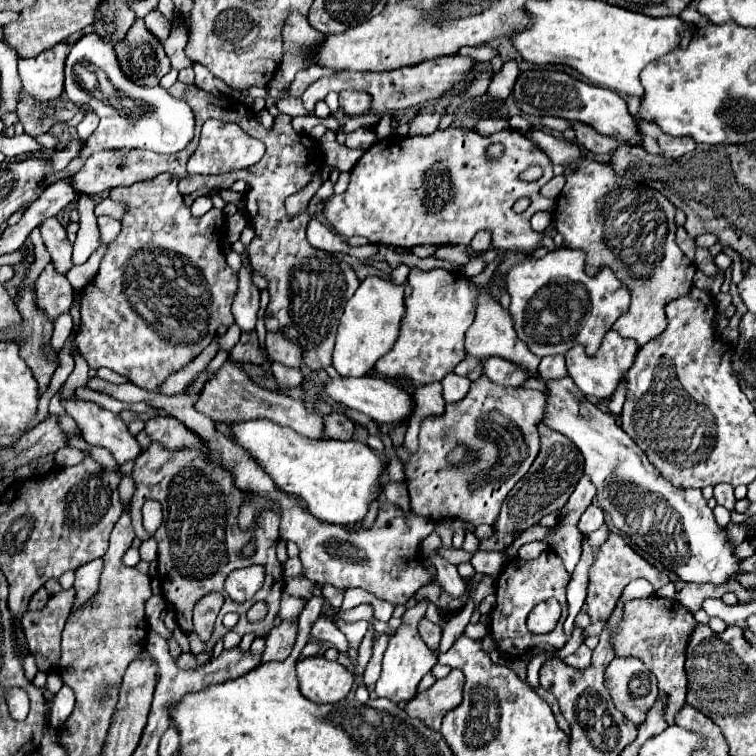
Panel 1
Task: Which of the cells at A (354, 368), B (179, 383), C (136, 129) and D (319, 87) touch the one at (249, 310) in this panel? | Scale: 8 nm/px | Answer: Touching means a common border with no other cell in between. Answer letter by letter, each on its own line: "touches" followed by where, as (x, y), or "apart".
A: apart
B: apart
C: apart
D: apart

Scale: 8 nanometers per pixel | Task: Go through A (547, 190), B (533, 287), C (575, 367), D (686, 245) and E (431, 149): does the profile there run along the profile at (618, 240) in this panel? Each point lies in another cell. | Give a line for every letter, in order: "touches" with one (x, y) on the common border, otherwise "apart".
A: touches (562, 187)
B: touches (599, 270)
C: touches (625, 337)
D: touches (680, 247)
E: touches (539, 149)

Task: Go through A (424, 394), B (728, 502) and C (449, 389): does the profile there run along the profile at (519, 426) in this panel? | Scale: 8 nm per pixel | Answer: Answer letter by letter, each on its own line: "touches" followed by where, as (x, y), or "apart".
A: touches (419, 429)
B: apart
C: touches (462, 398)

